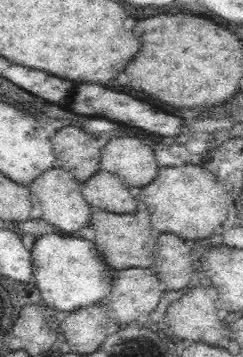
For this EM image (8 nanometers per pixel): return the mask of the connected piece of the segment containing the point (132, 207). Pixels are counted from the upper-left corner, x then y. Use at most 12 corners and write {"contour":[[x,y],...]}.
{"contour":[[116,174],[81,183],[92,211],[134,213],[138,198]]}

